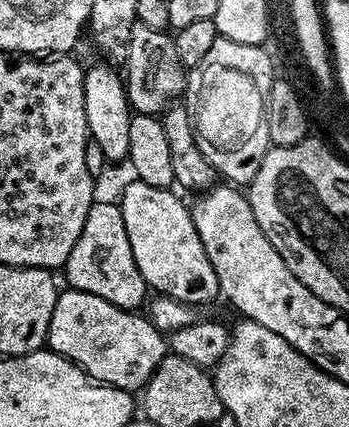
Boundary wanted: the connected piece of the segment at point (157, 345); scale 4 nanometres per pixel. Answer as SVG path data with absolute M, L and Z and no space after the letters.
M68 288L57 295L54 314L50 314L47 347L62 354L62 358L74 362L100 383L129 390L143 389L170 352L165 333L159 332L147 315L136 310L119 308L106 302L106 298L98 298L98 294L86 294L77 288Z

